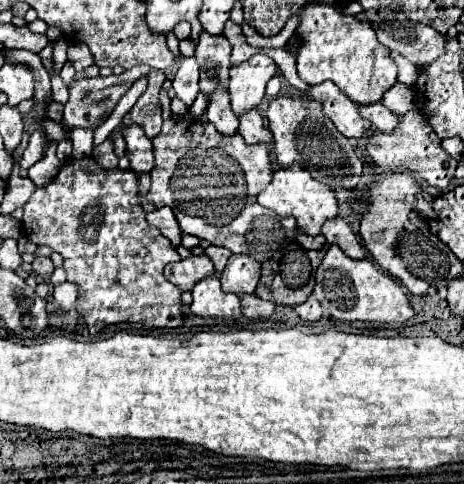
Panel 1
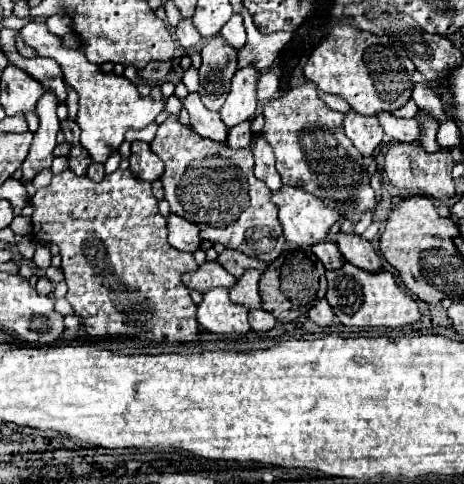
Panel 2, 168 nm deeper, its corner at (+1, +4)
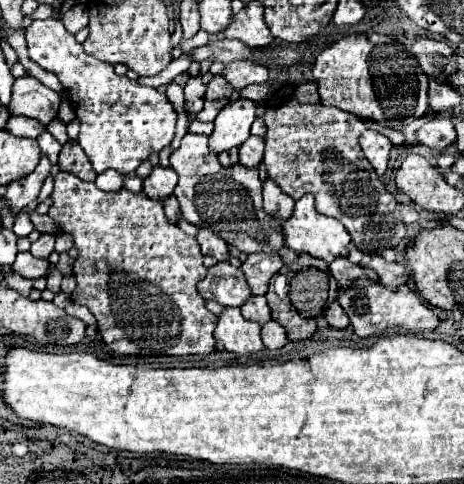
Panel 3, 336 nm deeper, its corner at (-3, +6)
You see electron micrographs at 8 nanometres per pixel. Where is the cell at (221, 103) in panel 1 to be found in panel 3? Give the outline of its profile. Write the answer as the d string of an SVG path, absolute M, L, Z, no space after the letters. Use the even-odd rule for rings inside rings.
M250 136L248 142L240 146L240 164L246 168L258 168L264 156L264 138Z

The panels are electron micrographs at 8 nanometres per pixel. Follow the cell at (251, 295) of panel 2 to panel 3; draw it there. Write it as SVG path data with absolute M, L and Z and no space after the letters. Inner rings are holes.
M250 296L250 300L240 308L246 320L254 320L260 326L270 320L270 308L266 304L266 296Z

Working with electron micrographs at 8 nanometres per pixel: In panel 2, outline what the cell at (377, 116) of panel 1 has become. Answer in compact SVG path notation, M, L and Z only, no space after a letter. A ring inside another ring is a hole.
M378 112L378 120L384 128L384 134L398 142L416 142L420 140L420 124L414 118L398 118L392 112Z

